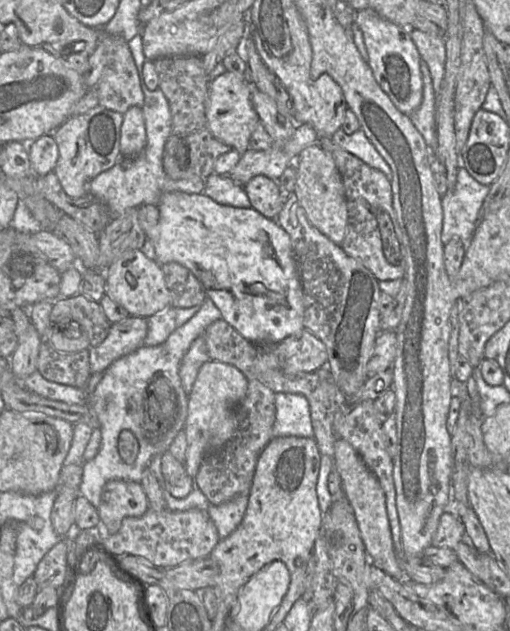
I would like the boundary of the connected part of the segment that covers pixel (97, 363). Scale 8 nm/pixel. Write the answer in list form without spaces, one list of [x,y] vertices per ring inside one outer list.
[[[130,316],[112,324],[105,340],[89,349],[92,375],[103,374],[114,361],[144,345],[147,330],[147,318],[143,317]]]

